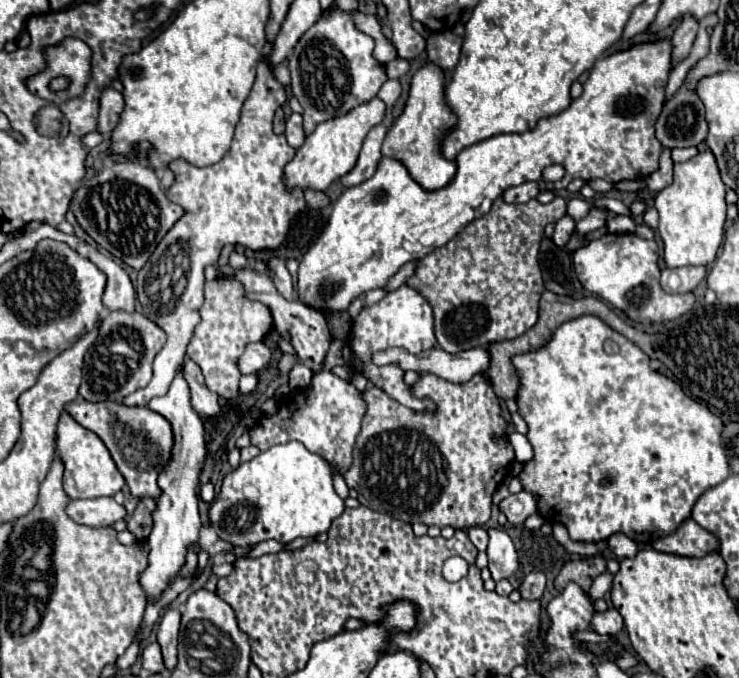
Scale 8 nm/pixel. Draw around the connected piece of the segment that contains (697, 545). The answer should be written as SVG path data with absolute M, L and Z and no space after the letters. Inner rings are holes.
M688 518L678 526L676 532L658 538L652 548L680 556L704 556L718 550L718 540L702 526L694 524L692 518Z

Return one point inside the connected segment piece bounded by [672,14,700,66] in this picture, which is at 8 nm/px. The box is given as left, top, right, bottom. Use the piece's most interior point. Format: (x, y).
(685, 34)

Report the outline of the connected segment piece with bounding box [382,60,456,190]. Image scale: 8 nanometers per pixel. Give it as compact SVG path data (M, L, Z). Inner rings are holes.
M428 60L412 76L406 106L388 130L382 144L382 154L400 160L408 168L410 176L426 190L438 190L446 186L456 174L456 162L442 156L442 136L454 128L454 112L446 108L446 100L442 100L442 88L446 88L446 76L438 64Z

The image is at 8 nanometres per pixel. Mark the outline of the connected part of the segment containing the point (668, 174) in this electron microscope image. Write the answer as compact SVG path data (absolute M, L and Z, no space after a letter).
M664 150L662 156L660 156L660 164L658 164L658 170L652 172L648 176L648 184L646 188L650 192L660 192L662 188L670 186L672 184L672 158L670 158L670 150Z

